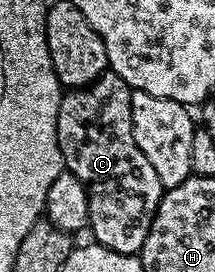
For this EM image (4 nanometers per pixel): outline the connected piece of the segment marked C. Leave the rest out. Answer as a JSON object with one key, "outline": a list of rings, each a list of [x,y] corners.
{"outline":[[[110,68],[101,76],[97,76],[97,80],[93,80],[88,86],[68,89],[59,100],[59,111],[57,112],[57,140],[59,141],[59,151],[63,153],[63,164],[66,173],[77,176],[77,180],[81,180],[81,184],[87,190],[87,199],[89,200],[89,234],[95,237],[92,239],[94,239],[98,245],[105,247],[107,250],[117,252],[118,254],[138,255],[145,244],[145,236],[149,236],[149,228],[153,224],[153,216],[157,212],[165,188],[161,184],[161,180],[157,180],[157,172],[153,172],[153,164],[149,164],[149,160],[145,160],[141,148],[137,148],[137,140],[133,136],[131,91],[131,87],[125,84],[125,80],[121,80],[121,76],[114,74]]]}

